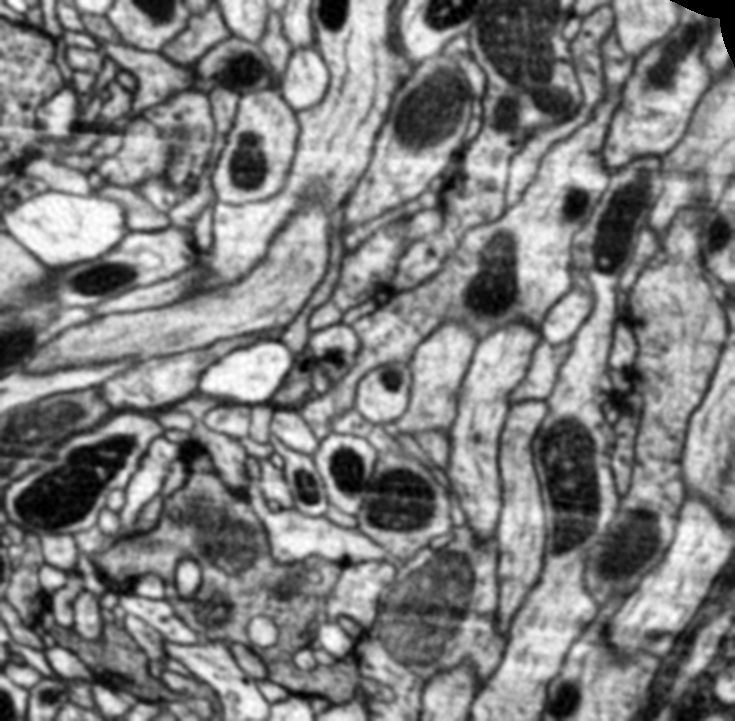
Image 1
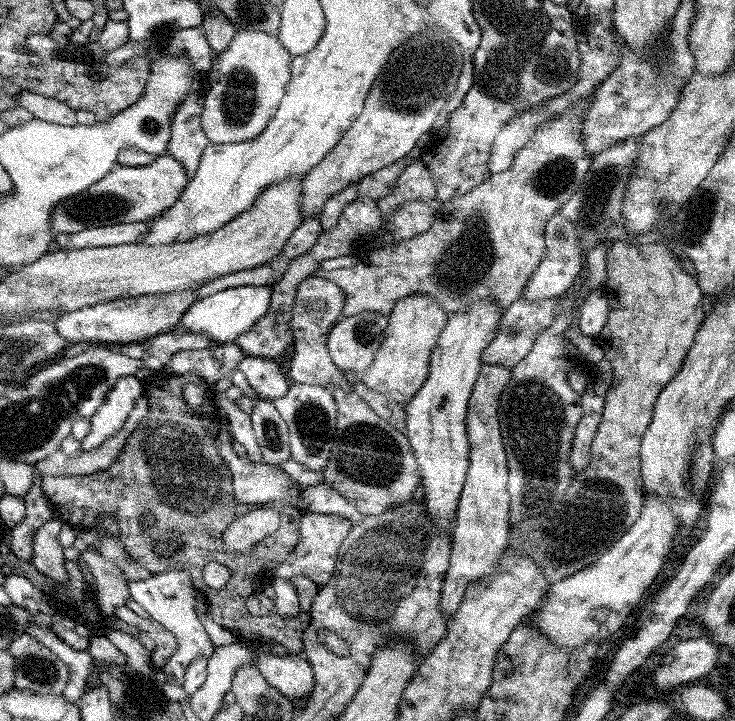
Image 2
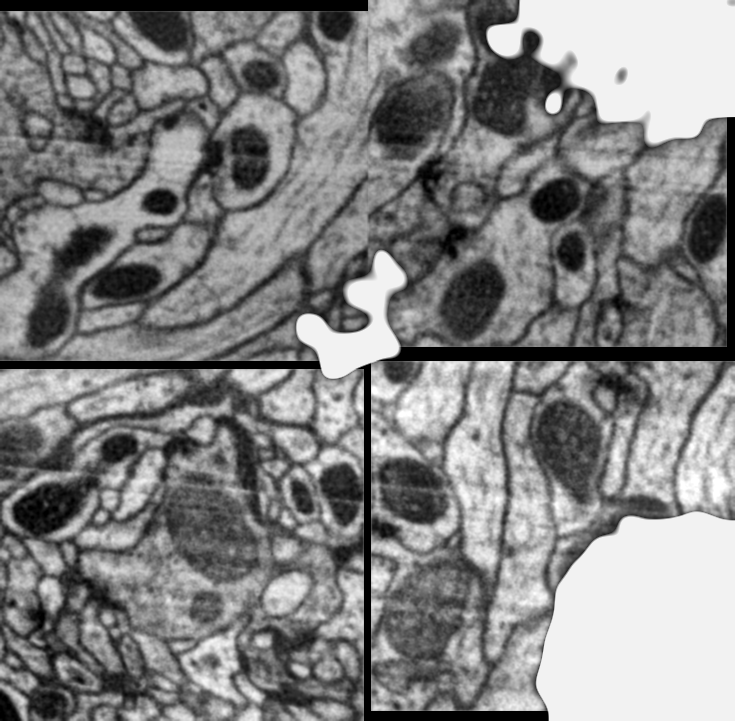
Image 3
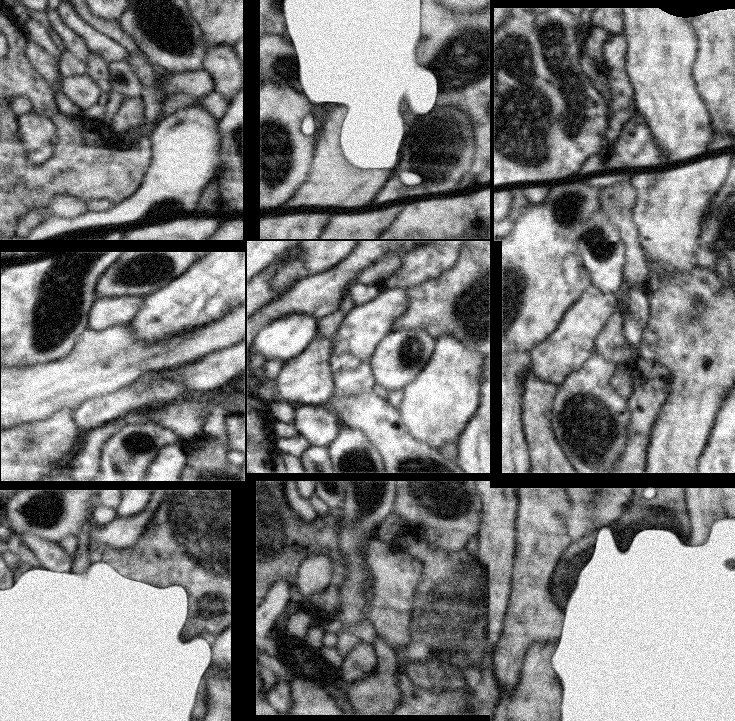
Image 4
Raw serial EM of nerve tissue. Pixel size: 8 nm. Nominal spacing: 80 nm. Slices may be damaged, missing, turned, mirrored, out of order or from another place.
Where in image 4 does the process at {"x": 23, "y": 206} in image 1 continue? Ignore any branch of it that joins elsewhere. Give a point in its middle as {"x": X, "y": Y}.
{"x": 36, "y": 312}

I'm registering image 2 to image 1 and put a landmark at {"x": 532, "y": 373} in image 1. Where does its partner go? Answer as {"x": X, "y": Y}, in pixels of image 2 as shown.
{"x": 505, "y": 337}

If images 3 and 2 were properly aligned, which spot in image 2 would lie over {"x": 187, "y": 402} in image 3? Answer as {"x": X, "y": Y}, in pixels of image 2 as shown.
{"x": 164, "y": 332}

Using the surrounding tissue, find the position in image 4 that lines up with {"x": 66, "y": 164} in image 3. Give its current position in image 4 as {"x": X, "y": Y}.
{"x": 72, "y": 172}

